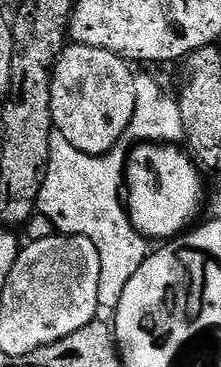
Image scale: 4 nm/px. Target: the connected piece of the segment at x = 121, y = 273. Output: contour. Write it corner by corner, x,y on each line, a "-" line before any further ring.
53,131
50,138
50,162
38,205
38,212
53,223
57,233
90,238
90,242
98,246
98,254
102,262
102,270
98,278
98,302
100,308
108,311
108,314
115,313
118,302
122,302
122,290
126,290
130,278
138,274
138,266
142,266
144,259
150,255
149,241
132,225
132,219
128,217
128,210
122,199
122,185
126,180
126,152
122,149
123,147
117,146
104,156
91,156
70,146
70,142
66,142
61,132

